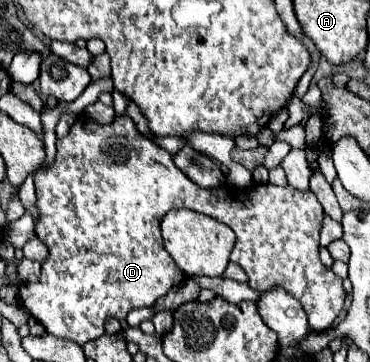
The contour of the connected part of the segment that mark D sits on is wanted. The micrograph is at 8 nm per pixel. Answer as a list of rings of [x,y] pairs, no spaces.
[[[122,115],[122,117],[116,117],[110,125],[100,125],[92,119],[86,119],[86,117],[78,117],[76,123],[70,127],[68,135],[62,137],[62,139],[56,139],[56,157],[54,161],[46,167],[46,169],[38,169],[34,173],[34,183],[36,183],[36,197],[38,197],[38,209],[40,209],[40,221],[36,225],[36,235],[48,245],[50,249],[50,255],[48,259],[42,263],[42,275],[40,275],[40,281],[36,283],[22,283],[20,285],[20,299],[22,299],[22,305],[24,309],[34,317],[38,319],[44,329],[60,339],[68,339],[68,341],[74,341],[78,345],[84,345],[86,341],[92,341],[92,339],[98,339],[102,333],[104,333],[104,323],[108,317],[116,317],[118,321],[124,321],[128,311],[132,309],[138,309],[138,307],[152,307],[156,303],[158,297],[166,295],[172,287],[180,285],[184,281],[184,275],[180,271],[180,267],[174,263],[174,259],[168,255],[168,251],[164,249],[164,243],[162,243],[162,235],[160,235],[160,221],[162,217],[170,211],[170,209],[192,209],[192,211],[198,211],[198,213],[204,213],[220,223],[226,223],[234,233],[236,233],[236,245],[232,249],[232,255],[230,255],[230,261],[240,265],[246,275],[248,275],[248,285],[260,293],[264,291],[270,291],[272,287],[280,287],[284,291],[288,291],[290,295],[294,295],[304,311],[308,313],[308,323],[310,323],[310,329],[312,331],[326,331],[334,321],[336,317],[340,315],[342,307],[344,307],[344,299],[346,299],[346,293],[344,293],[344,287],[342,287],[342,279],[338,279],[332,271],[328,271],[326,267],[322,267],[322,261],[320,261],[320,255],[318,255],[318,239],[320,239],[320,229],[322,229],[322,219],[324,219],[324,209],[322,205],[318,203],[316,195],[312,191],[298,191],[290,185],[286,187],[276,187],[276,185],[252,185],[252,187],[246,187],[246,189],[240,189],[240,187],[230,187],[228,183],[226,185],[220,185],[220,187],[210,187],[210,189],[202,189],[198,187],[194,181],[190,181],[172,161],[172,155],[168,151],[162,151],[162,147],[158,147],[156,143],[150,143],[148,137],[144,137],[134,121],[128,117],[128,115]]]

